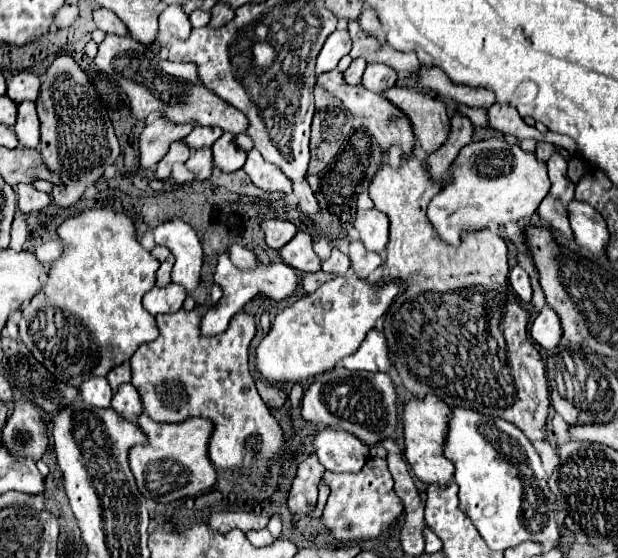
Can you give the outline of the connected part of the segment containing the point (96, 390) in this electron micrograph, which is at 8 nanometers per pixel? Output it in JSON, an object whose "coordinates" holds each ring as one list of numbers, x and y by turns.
{"coordinates":[[90,377,80,387,80,399,92,407,110,407,112,401,112,389,108,385,106,377]]}

